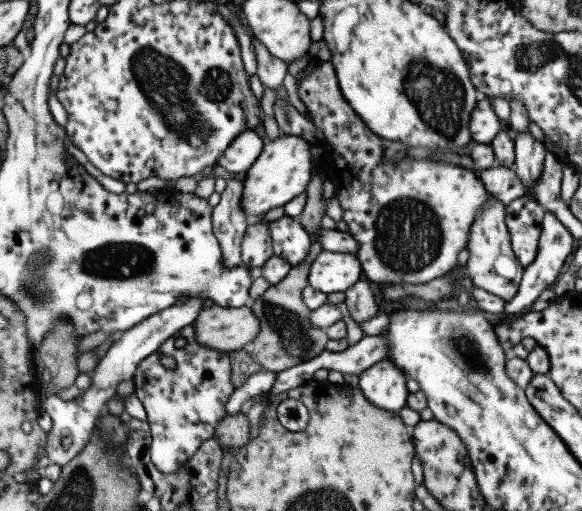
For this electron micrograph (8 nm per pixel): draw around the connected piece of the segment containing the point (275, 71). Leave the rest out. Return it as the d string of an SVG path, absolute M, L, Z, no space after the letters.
M253 38L252 46L257 62L256 74L264 87L269 87L276 92L276 89L283 85L283 78L287 75L287 63L282 59L273 57L256 38Z

